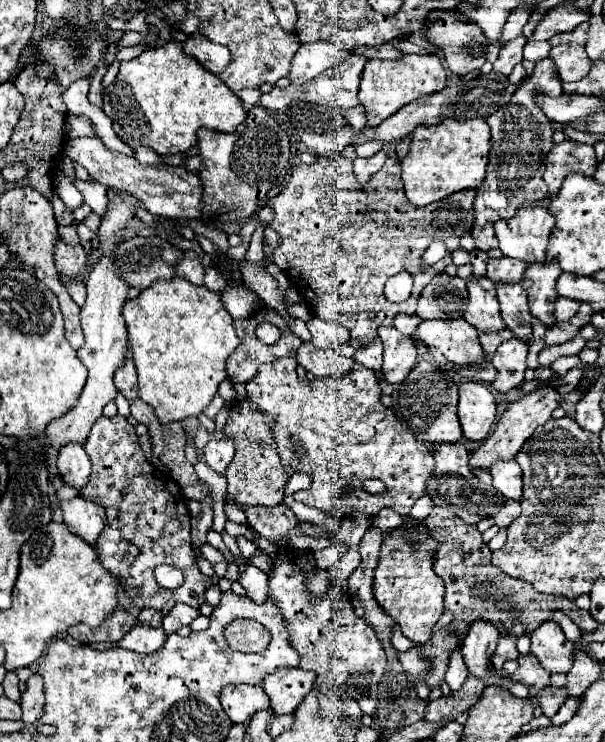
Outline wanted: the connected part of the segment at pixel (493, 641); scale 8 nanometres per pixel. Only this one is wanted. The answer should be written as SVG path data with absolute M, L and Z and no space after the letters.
M474 622L470 626L470 632L468 632L468 636L464 640L464 646L460 650L462 656L464 656L464 662L466 662L468 670L470 670L470 674L478 676L487 685L507 688L514 696L526 698L529 696L529 691L523 684L514 682L509 678L494 676L492 670L490 670L490 656L496 650L498 636L500 634L492 624Z

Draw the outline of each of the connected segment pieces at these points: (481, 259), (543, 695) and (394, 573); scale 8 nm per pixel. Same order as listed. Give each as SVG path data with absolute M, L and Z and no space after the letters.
M474 250L472 254L472 276L484 276L486 274L486 264L488 264L488 256L482 250Z
M548 686L544 690L540 690L536 694L538 702L540 702L540 708L546 716L554 716L560 708L560 704L564 704L564 700L568 698L568 690L566 688L554 688L554 686Z
M404 518L404 524L384 536L380 558L374 570L374 598L386 614L394 618L400 632L414 644L422 646L432 638L432 628L438 622L444 606L445 586L432 572L432 554L436 542L420 520Z

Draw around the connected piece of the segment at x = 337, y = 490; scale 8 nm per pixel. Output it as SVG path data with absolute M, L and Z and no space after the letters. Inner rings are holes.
M280 358L272 364L264 364L246 384L246 390L248 400L276 418L274 434L280 444L278 452L282 460L298 472L312 476L310 488L292 495L298 502L322 512L336 512L334 518L342 520L354 518L354 514L376 516L382 508L394 508L400 516L406 516L412 504L424 496L434 458L428 446L418 440L410 428L402 426L394 412L380 402L380 382L374 370L356 362L352 372L342 376L342 380L298 380L294 358ZM288 436L300 440L304 448L302 454L306 452L302 458L296 458L296 450L288 444ZM368 478L382 480L386 492L364 492L362 482Z

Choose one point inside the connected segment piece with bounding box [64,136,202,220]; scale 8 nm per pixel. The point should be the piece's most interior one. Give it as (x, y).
(172, 191)

